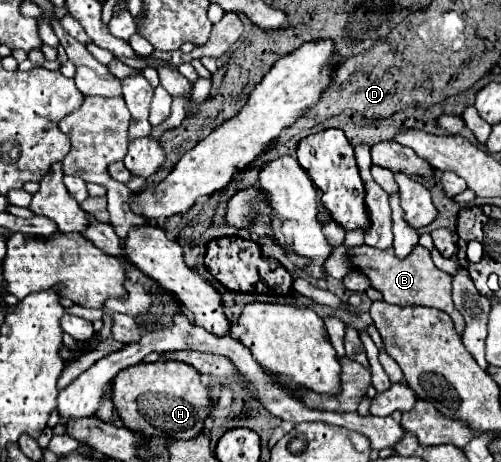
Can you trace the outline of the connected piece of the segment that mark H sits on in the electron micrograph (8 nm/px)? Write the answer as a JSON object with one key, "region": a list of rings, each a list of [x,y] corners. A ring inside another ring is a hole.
{"region":[[[139,362],[125,368],[115,376],[111,384],[111,400],[123,424],[129,430],[139,430],[147,438],[165,436],[165,438],[191,438],[197,436],[203,428],[203,420],[209,410],[209,394],[201,384],[195,368],[183,362]],[[143,394],[167,394],[167,396],[143,396]]]}

